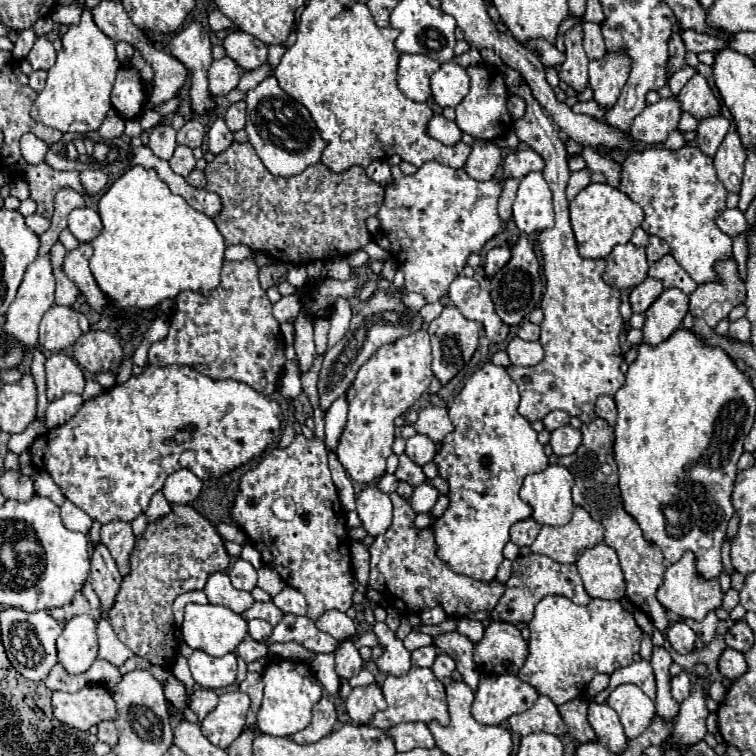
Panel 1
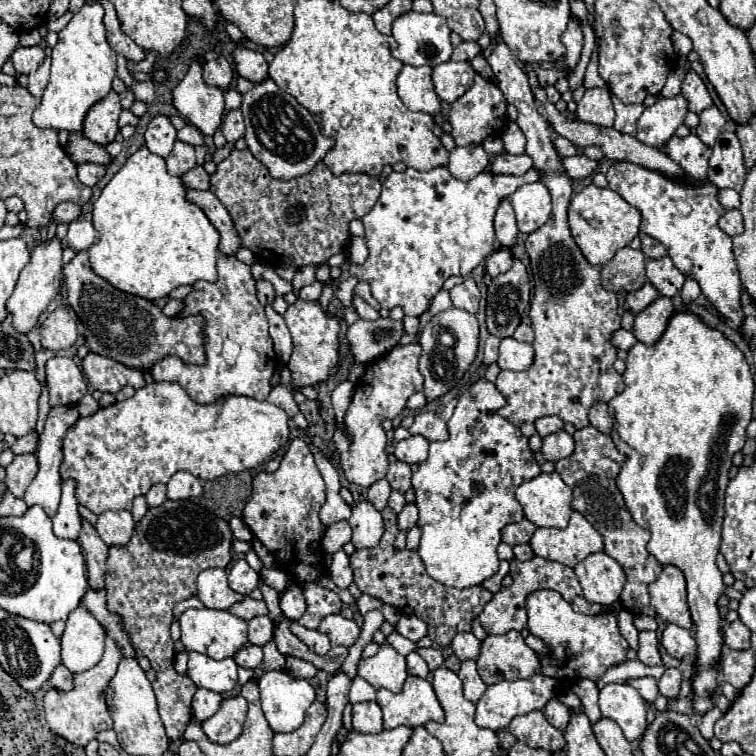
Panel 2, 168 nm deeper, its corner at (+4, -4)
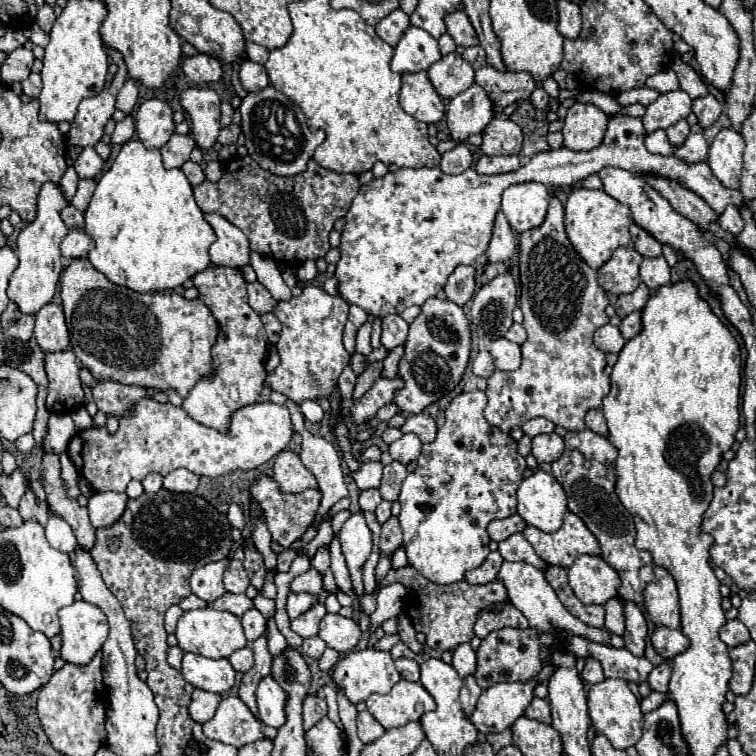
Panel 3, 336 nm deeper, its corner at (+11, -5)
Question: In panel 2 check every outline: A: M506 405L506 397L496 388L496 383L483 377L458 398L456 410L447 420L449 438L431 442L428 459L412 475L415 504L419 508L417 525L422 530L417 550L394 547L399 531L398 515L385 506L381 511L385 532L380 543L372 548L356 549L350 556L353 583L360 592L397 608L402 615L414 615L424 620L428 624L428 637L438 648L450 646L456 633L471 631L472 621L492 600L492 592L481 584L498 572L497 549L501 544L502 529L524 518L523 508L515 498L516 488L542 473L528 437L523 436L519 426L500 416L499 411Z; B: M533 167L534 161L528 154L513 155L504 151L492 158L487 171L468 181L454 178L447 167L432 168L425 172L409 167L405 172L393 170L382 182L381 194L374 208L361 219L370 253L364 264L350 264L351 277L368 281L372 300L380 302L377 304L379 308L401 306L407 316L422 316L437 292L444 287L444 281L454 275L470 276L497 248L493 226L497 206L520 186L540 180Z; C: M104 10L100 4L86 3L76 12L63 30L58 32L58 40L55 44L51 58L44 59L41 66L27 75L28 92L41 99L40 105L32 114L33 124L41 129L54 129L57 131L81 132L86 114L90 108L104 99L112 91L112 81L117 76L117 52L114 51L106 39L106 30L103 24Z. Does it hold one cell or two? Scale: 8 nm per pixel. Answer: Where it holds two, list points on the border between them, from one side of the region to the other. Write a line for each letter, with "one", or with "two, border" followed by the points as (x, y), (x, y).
A: two, border (417, 550), (425, 571), (437, 581), (456, 588), (480, 585)
B: two, border (489, 168), (494, 173), (511, 175), (521, 175), (532, 168)
C: two, border (51, 58), (47, 84), (40, 97)

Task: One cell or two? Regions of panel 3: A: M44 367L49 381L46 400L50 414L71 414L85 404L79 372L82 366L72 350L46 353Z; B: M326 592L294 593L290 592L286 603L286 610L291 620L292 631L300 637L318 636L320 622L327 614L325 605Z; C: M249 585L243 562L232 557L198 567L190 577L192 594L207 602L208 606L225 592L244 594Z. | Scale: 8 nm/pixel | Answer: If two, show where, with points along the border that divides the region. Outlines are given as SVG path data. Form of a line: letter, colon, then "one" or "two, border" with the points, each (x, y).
A: one
B: two, border (322, 603), (318, 602), (291, 620)
C: two, border (231, 557), (222, 576), (222, 582), (226, 591)

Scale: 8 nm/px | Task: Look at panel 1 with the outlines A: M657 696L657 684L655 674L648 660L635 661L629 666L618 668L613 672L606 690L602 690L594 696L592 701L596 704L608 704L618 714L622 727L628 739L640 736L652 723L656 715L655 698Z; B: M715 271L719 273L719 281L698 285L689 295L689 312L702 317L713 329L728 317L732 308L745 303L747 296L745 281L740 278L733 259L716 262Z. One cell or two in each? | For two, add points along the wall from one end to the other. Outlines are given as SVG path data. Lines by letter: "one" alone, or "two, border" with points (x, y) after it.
A: two, border (654, 701), (635, 683), (626, 682), (620, 683), (607, 696), (605, 703)
B: one

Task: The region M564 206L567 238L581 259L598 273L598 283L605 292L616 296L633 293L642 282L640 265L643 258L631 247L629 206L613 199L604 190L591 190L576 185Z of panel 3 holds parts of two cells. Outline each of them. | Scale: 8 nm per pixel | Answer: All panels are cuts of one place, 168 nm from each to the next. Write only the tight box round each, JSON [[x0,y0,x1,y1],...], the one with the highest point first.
[[564,185,631,270],[597,247,643,296]]

